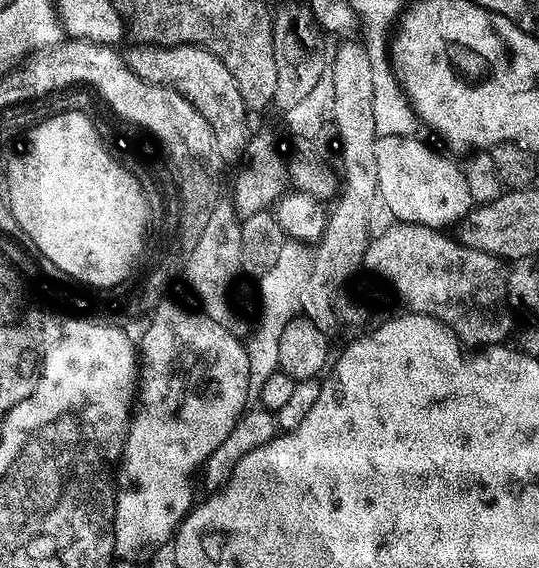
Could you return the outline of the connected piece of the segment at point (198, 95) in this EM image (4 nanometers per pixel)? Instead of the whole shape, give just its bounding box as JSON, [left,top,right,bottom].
[124,45,251,165]

